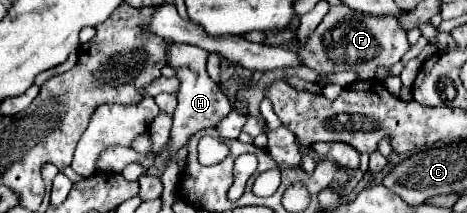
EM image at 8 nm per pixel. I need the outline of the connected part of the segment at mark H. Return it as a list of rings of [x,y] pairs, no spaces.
[[[171,42],[167,48],[167,64],[175,70],[177,80],[179,80],[179,104],[173,116],[173,128],[171,128],[171,138],[169,138],[169,156],[165,164],[177,154],[179,148],[183,148],[189,138],[209,126],[217,126],[229,112],[231,112],[231,102],[227,96],[219,90],[219,86],[209,78],[205,64],[207,64],[207,50],[201,50],[199,46],[189,46],[189,44],[175,44]]]

